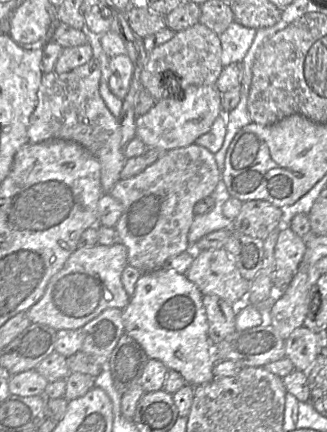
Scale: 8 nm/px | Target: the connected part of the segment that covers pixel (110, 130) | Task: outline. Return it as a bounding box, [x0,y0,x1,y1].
[27,60,126,193]

